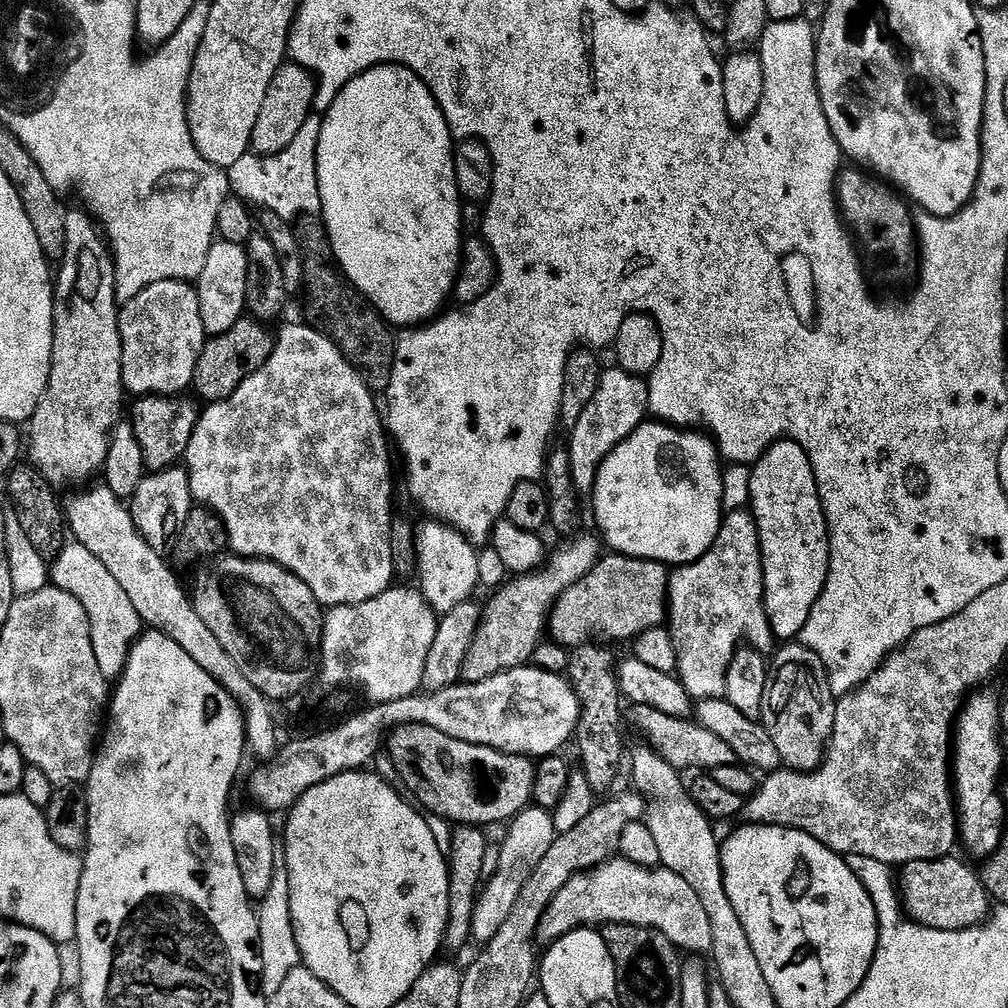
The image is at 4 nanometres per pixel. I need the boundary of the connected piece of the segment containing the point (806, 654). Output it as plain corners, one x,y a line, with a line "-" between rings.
799,642
781,643
772,658
767,665
768,677
758,720
778,750
781,765
785,769
814,772
823,760
824,749
832,736
836,709
836,700
828,688
824,664

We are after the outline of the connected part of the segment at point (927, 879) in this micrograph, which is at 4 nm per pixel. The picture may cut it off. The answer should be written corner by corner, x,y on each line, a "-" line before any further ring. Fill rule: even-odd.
949,854
938,860
919,860
903,865
898,872
898,895
902,907
911,919
917,924
933,928
934,930
966,930
979,928
990,916
990,897
984,884
980,881
977,869
967,868
960,860
955,860
955,855

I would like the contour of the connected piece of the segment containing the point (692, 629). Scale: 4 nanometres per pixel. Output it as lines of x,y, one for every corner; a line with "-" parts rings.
751,511
732,512
720,522
720,533
710,550
692,564
679,565
668,577
666,628
676,651
675,675
693,701
721,699
725,675
736,649
745,644
761,654
773,651
774,637
764,610
764,571
760,562
760,539

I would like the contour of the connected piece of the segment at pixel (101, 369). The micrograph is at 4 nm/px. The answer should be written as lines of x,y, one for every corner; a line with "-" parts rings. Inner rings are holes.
87,211
64,212
63,223
63,249
64,261
60,264
60,273
54,276
54,295
52,297
52,365
48,368
48,379
44,382
44,390
40,394
40,401
36,403
26,427
26,456
37,472
48,481
49,485
74,484
99,473
107,460
109,436
112,435
113,425
118,420
116,411
120,408
120,392
122,393
122,374
120,373
120,326
118,323
118,297
116,294
116,277
114,275
114,261
101,231
94,223
93,217

